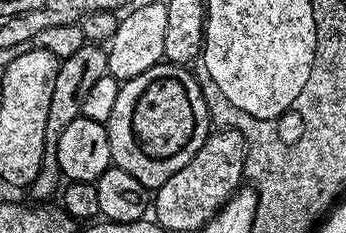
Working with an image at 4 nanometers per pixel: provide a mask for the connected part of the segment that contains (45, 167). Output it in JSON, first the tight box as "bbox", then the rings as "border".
{"bbox":[28,42,108,204],"border":[[[86,42],[86,44],[69,53],[67,59],[60,61],[55,78],[55,87],[51,92],[50,109],[47,110],[46,133],[44,135],[43,162],[40,164],[39,174],[28,185],[28,197],[37,204],[44,203],[49,196],[56,195],[62,181],[61,167],[59,166],[58,144],[59,137],[81,115],[84,95],[88,88],[96,83],[96,79],[108,73],[108,51],[99,44]]]}

